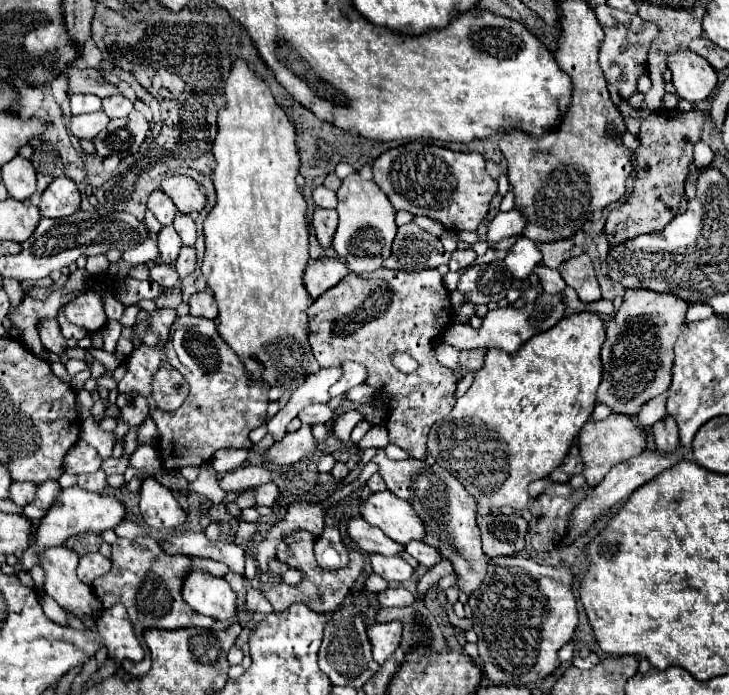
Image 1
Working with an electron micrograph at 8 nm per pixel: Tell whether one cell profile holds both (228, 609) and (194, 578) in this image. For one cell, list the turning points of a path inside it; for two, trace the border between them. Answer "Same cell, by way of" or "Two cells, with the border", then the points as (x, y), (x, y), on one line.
Same cell, by way of (228, 607)

